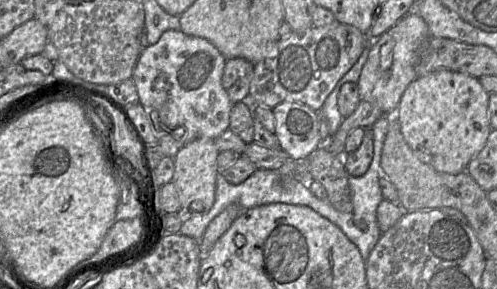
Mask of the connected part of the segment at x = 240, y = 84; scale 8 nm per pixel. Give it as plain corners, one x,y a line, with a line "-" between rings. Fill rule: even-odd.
244,58
226,60
222,74
222,86
233,104
248,101
253,69
254,64

